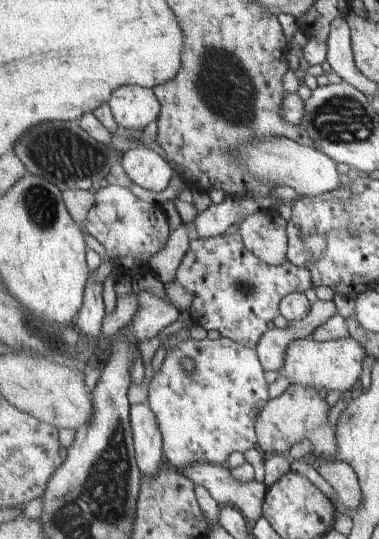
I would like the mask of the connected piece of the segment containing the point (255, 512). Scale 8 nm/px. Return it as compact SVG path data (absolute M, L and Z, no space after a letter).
M193 463L187 469L183 469L181 473L191 480L195 486L205 487L220 506L233 505L233 507L237 507L248 521L257 522L263 516L263 503L268 489L264 482L259 482L254 478L251 481L241 483L233 478L231 467L228 464Z

